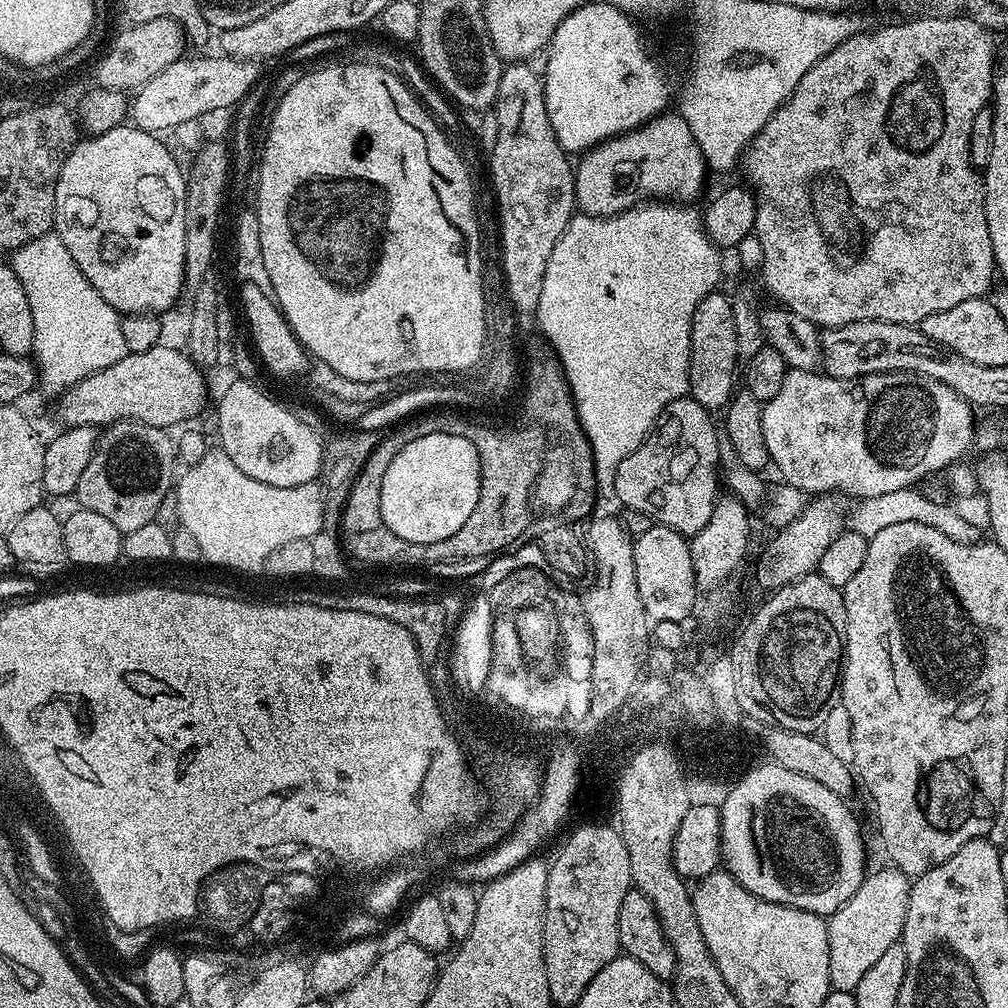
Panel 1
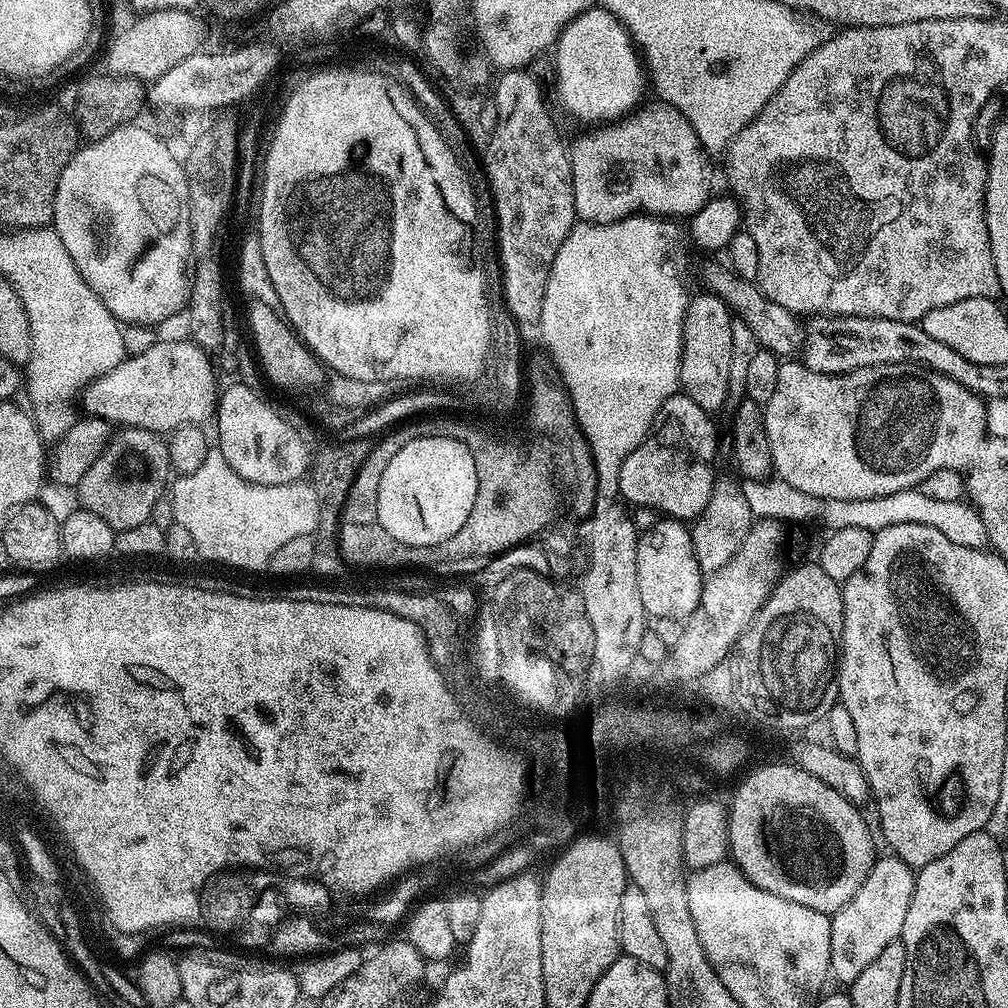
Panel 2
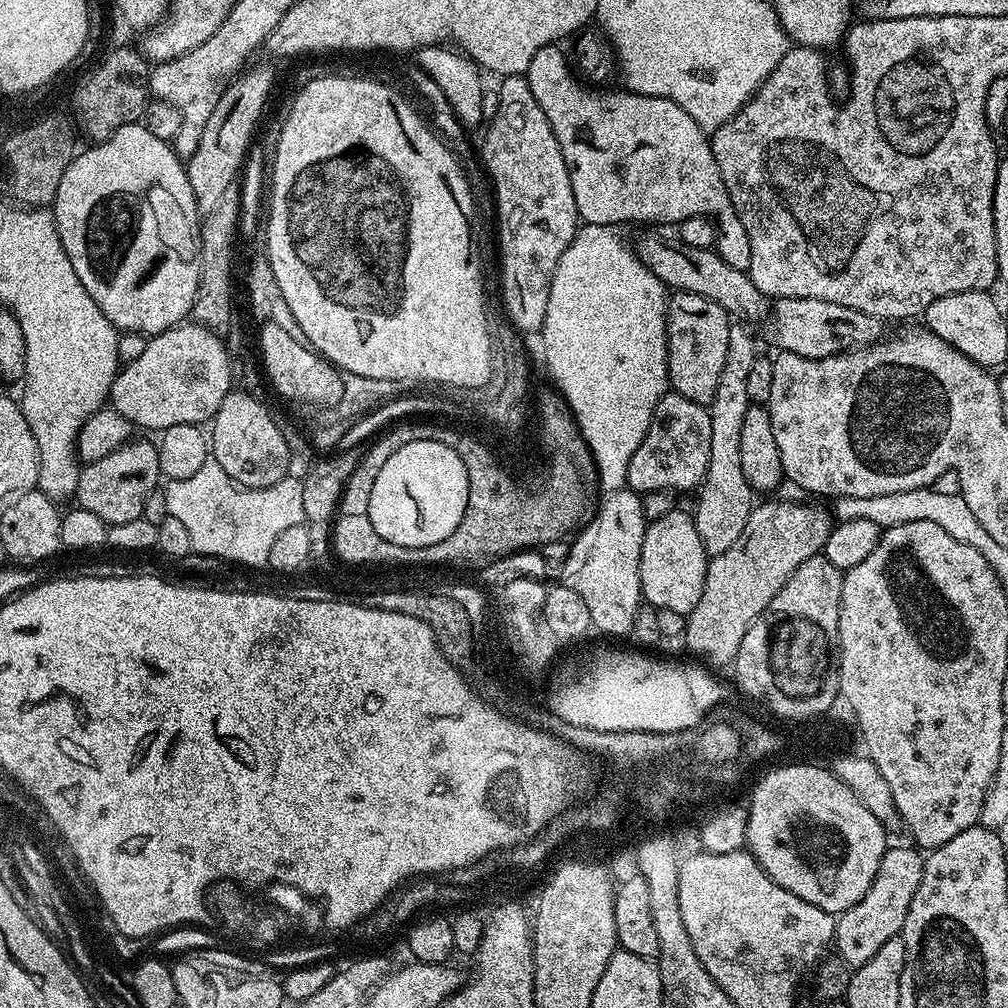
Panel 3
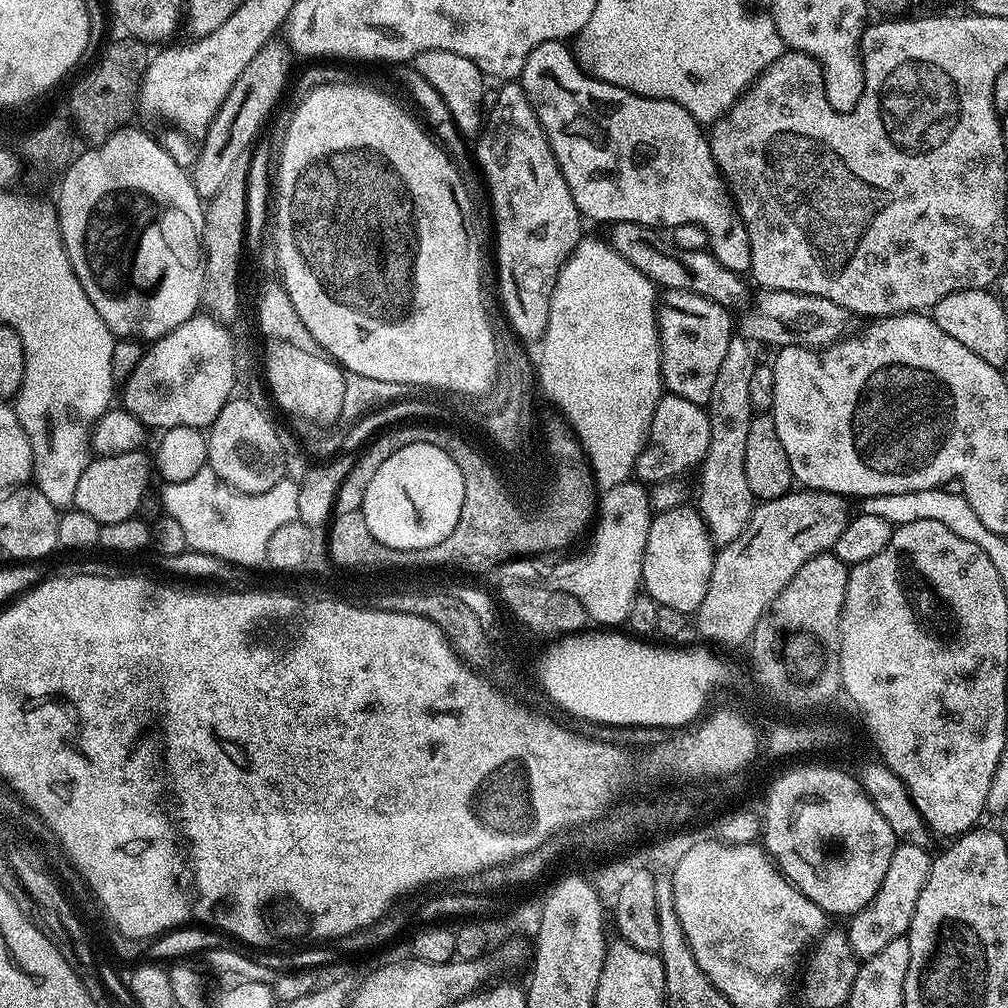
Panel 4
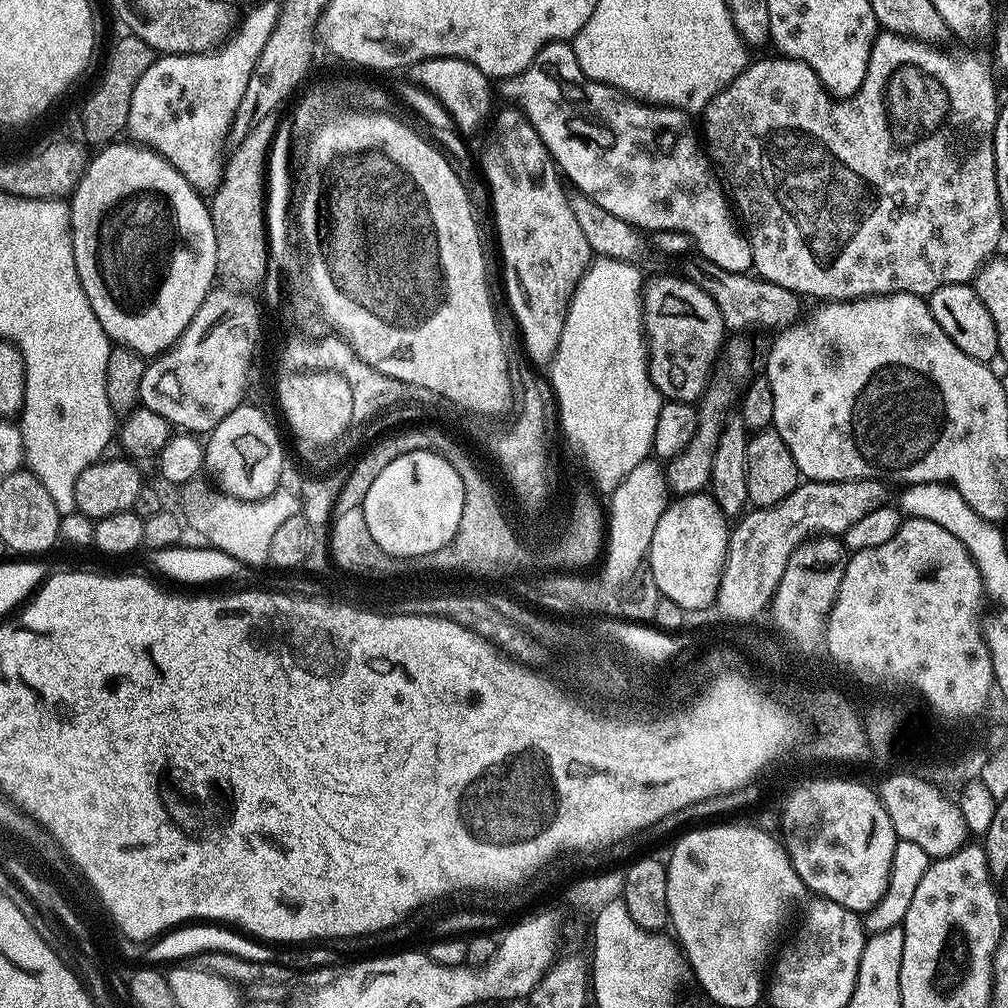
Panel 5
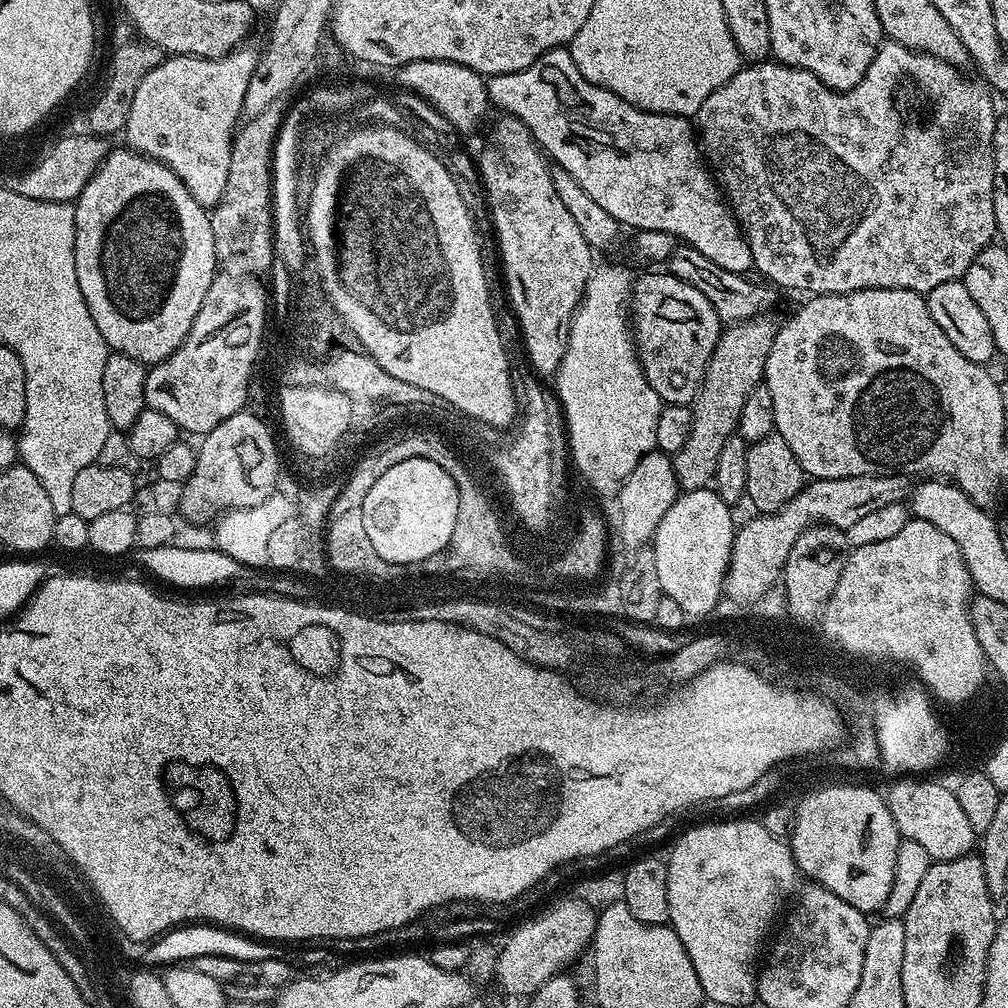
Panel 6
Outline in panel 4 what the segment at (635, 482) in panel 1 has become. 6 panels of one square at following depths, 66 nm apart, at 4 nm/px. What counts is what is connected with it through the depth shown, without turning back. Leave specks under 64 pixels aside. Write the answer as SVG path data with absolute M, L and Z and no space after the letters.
M661 395L650 422L648 440L636 459L635 475L644 482L675 480L687 468L703 464L709 446L710 418L707 411L694 402L686 402L686 398L681 396Z

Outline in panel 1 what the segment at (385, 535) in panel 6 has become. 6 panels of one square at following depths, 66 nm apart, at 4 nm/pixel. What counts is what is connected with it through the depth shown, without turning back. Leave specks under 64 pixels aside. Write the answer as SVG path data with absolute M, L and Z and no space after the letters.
M426 434L422 438L414 438L390 462L390 470L386 470L386 478L382 478L382 518L398 538L406 538L406 542L429 544L442 542L442 538L450 538L450 534L458 534L462 526L466 526L466 518L474 514L474 506L478 506L480 497L480 459L478 450L466 437L458 434Z

